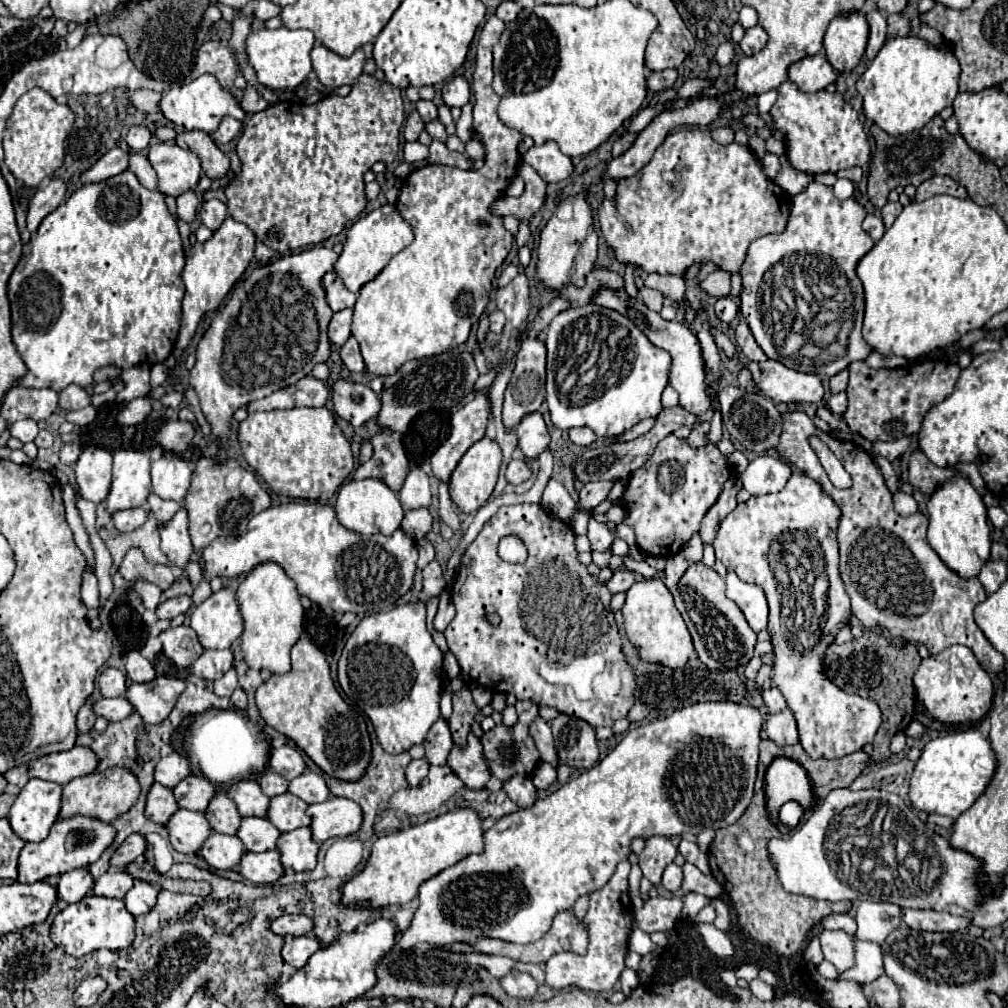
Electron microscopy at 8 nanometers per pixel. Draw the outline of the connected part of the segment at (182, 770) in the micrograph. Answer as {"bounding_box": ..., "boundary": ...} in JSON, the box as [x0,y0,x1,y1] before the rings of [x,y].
{"bounding_box":[155,753,191,789],"boundary":[[[173,753],[169,757],[163,757],[157,767],[155,767],[155,781],[169,787],[169,789],[175,789],[187,775],[191,773],[189,769],[189,761],[179,755],[179,753]]]}

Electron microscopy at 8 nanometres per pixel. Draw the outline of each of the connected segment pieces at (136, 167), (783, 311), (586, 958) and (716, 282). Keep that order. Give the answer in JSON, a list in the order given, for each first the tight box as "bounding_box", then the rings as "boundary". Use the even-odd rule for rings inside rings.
[{"bounding_box":[131,155,157,189],"boundary":[[[131,155],[131,171],[147,189],[157,189],[157,173],[153,171],[145,155]]]},{"bounding_box":[739,181,875,377],"boundary":[[[811,181],[803,193],[793,197],[787,229],[783,233],[763,235],[751,241],[747,259],[741,267],[743,291],[739,309],[747,319],[755,341],[769,359],[775,359],[795,371],[833,377],[835,373],[849,367],[853,361],[869,357],[873,349],[861,337],[865,311],[863,285],[855,273],[857,263],[875,245],[875,241],[861,229],[865,217],[865,207],[853,197],[841,201],[833,195],[831,187]],[[795,275],[801,275],[805,279],[807,287],[811,289],[823,311],[833,311],[833,325],[827,329],[831,329],[829,333],[833,333],[833,337],[837,339],[833,341],[833,337],[825,337],[825,349],[817,345],[807,345],[799,351],[793,351],[793,347],[789,347],[791,351],[785,349],[787,341],[795,333],[795,313],[783,301],[783,289],[789,287],[787,281],[793,281]]]},{"bounding_box":[545,861,633,991],"boundary":[[[621,861],[615,875],[603,887],[603,891],[595,891],[591,895],[591,905],[585,915],[585,925],[589,931],[589,947],[585,955],[575,953],[559,953],[555,955],[561,961],[553,961],[553,957],[545,963],[545,979],[547,985],[553,989],[565,989],[565,987],[579,987],[583,991],[611,991],[615,983],[619,981],[619,975],[625,967],[625,955],[627,955],[627,941],[633,927],[633,905],[629,899],[627,889],[627,875],[629,875],[629,861]]]},{"bounding_box":[699,271,729,297],"boundary":[[[723,271],[711,273],[701,285],[699,285],[707,295],[711,297],[727,297],[729,295],[729,275]]]}]

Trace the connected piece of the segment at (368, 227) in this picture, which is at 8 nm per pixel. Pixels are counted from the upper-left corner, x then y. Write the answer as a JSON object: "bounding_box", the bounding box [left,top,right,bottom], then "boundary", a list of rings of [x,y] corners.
{"bounding_box":[335,205,413,293],"boundary":[[[383,205],[365,217],[357,219],[351,229],[347,231],[347,241],[343,245],[343,253],[339,255],[335,263],[335,273],[343,279],[345,287],[353,293],[357,293],[365,283],[373,281],[387,263],[405,247],[413,243],[413,231],[409,223],[399,215],[395,205]]]}

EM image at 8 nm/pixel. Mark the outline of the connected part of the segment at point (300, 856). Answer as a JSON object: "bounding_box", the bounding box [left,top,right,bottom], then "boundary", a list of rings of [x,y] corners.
{"bounding_box":[279,827,319,871],"boundary":[[[299,827],[279,837],[283,867],[291,871],[313,871],[317,865],[319,843],[311,837],[311,827]]]}

